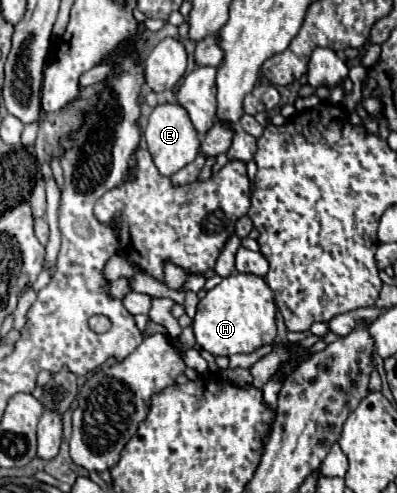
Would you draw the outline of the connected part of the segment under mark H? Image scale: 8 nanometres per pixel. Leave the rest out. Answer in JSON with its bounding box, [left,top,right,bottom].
[193,272,277,356]

